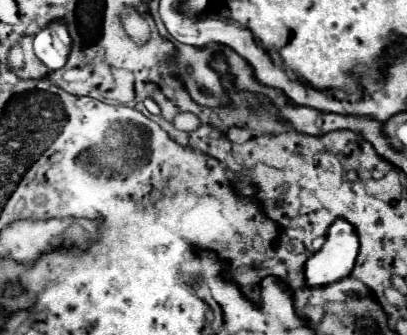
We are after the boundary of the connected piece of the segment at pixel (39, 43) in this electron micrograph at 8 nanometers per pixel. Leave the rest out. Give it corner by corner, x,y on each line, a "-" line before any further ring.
53,20
35,34
33,48
35,48
37,58
45,66
49,66
51,70
59,70
67,62
71,44
73,44
73,40
69,36
67,24
63,20

